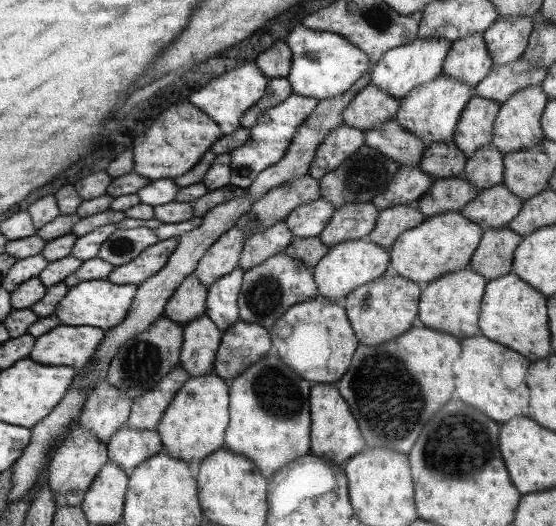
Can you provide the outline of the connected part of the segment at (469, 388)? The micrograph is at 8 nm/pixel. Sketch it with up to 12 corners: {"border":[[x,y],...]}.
{"border":[[466,337],[452,363],[456,397],[496,423],[528,415],[526,379],[506,389],[504,359],[526,357]]}

